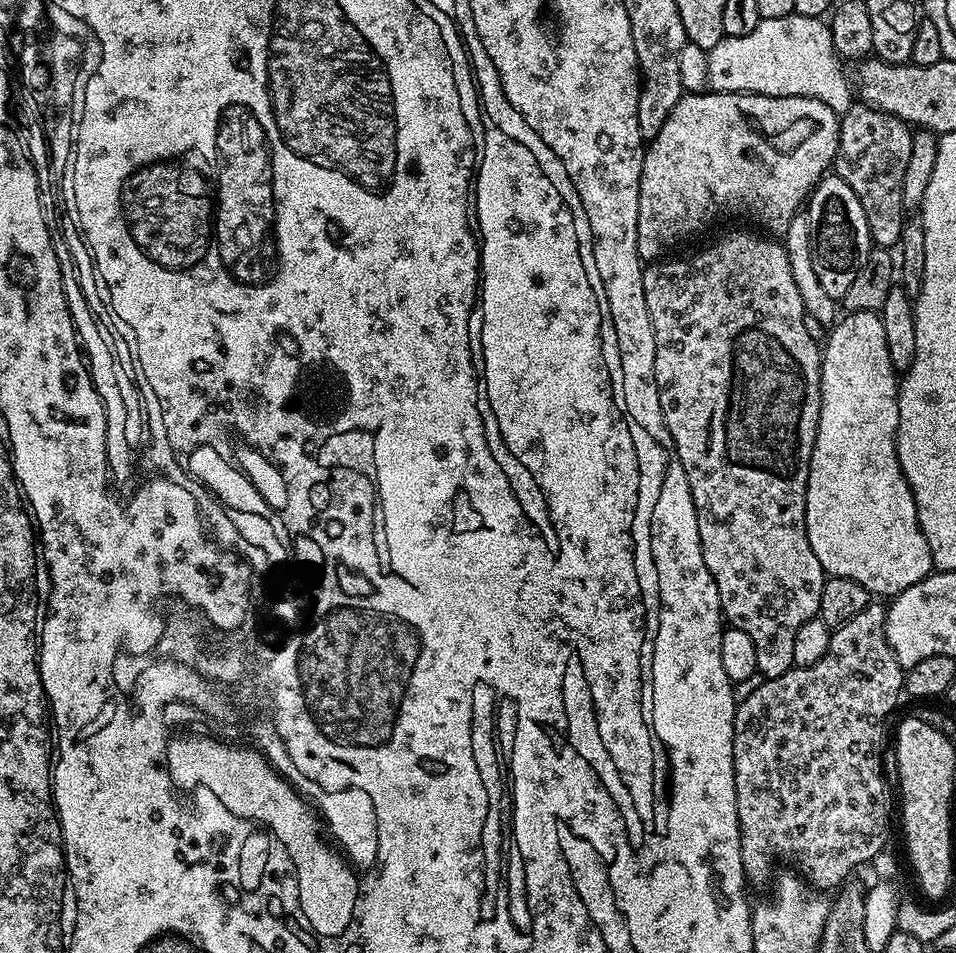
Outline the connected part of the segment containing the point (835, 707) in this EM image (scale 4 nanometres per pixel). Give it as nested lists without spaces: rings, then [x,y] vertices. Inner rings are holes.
[[[869,602],[866,610],[854,614],[850,622],[833,631],[830,646],[826,654],[814,666],[805,668],[792,667],[786,674],[773,680],[765,679],[750,694],[750,698],[739,701],[734,718],[734,734],[732,735],[732,761],[734,762],[734,790],[736,791],[736,809],[740,823],[740,853],[744,867],[744,879],[756,884],[764,884],[772,872],[772,860],[793,860],[802,873],[803,879],[816,890],[836,890],[849,879],[848,876],[859,864],[867,865],[879,851],[889,843],[888,827],[892,820],[888,817],[888,784],[884,781],[884,764],[880,755],[884,752],[884,727],[888,724],[888,715],[896,708],[900,696],[904,692],[905,669],[900,667],[898,658],[894,658],[894,650],[890,650],[890,642],[886,642],[886,608],[883,603]]]

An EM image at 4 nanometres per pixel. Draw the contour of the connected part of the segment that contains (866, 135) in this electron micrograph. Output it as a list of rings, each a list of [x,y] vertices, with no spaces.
[[[863,102],[853,103],[851,110],[839,117],[840,137],[834,161],[835,175],[840,176],[862,202],[866,214],[866,226],[872,236],[873,245],[877,248],[895,249],[900,243],[900,235],[906,223],[906,209],[902,198],[902,177],[906,175],[906,162],[910,162],[913,129],[894,114],[872,108]]]

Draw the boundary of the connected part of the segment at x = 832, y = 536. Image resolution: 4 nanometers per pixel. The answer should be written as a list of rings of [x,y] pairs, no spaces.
[[[848,312],[831,329],[828,345],[822,348],[820,361],[820,417],[816,427],[816,441],[810,458],[808,485],[806,486],[806,534],[810,538],[810,546],[814,554],[818,554],[818,562],[822,562],[828,576],[850,578],[862,586],[866,586],[869,594],[876,598],[891,598],[902,590],[914,586],[914,582],[922,582],[933,571],[930,546],[926,542],[926,534],[922,534],[922,526],[918,522],[918,510],[914,502],[912,487],[902,474],[902,466],[896,457],[896,431],[898,430],[898,373],[890,362],[890,350],[886,350],[886,330],[882,330],[879,315],[874,312]]]

